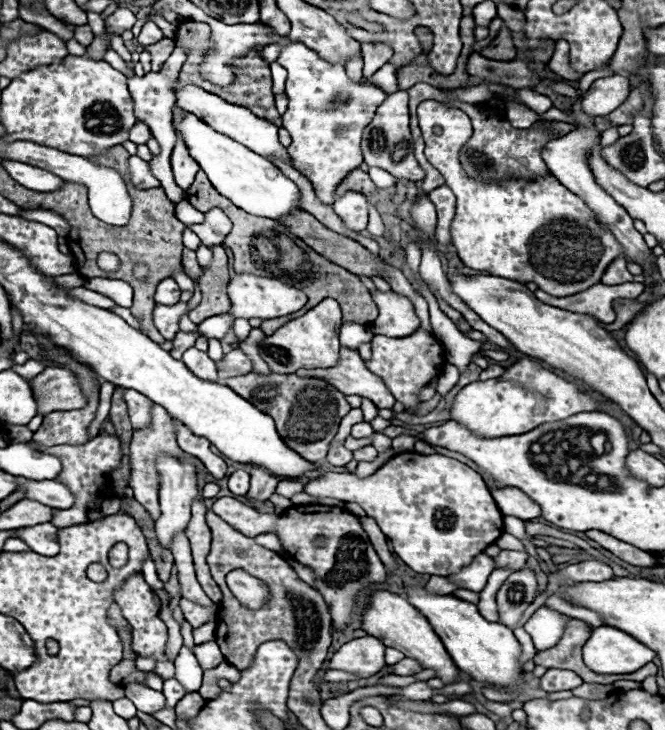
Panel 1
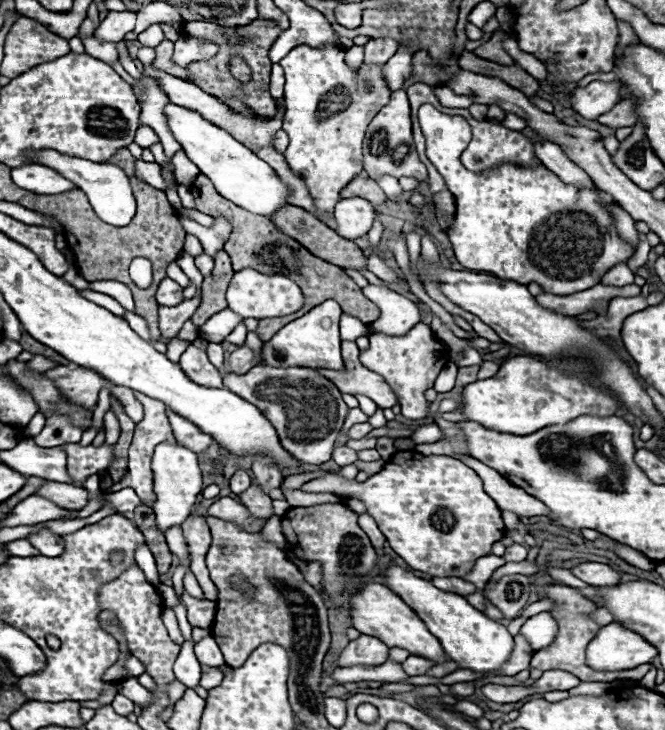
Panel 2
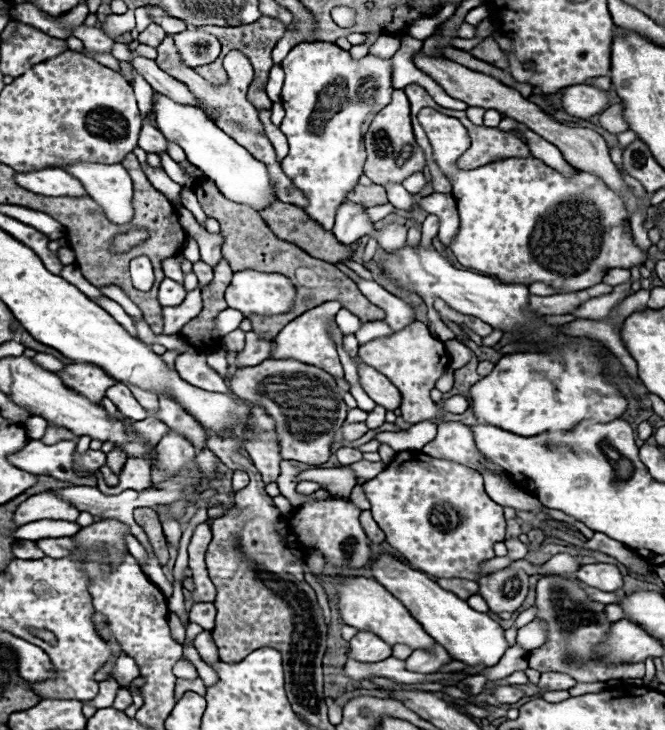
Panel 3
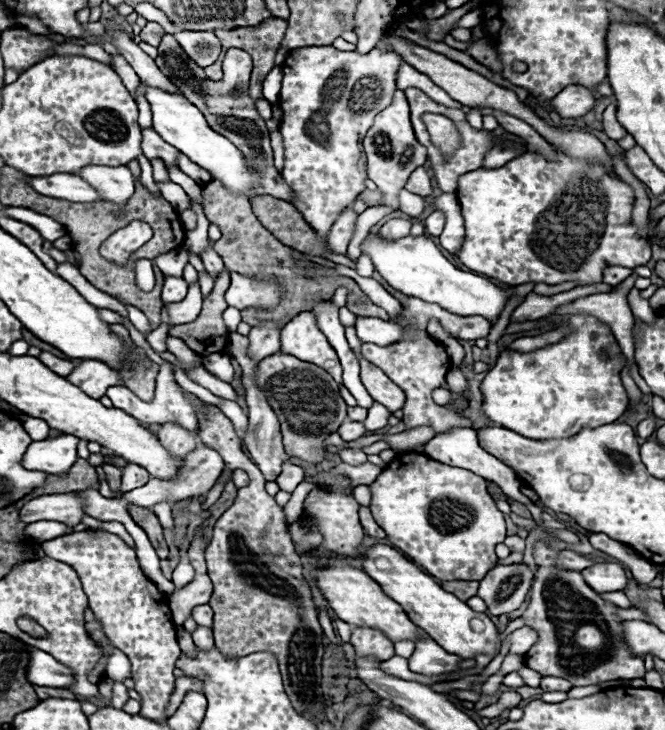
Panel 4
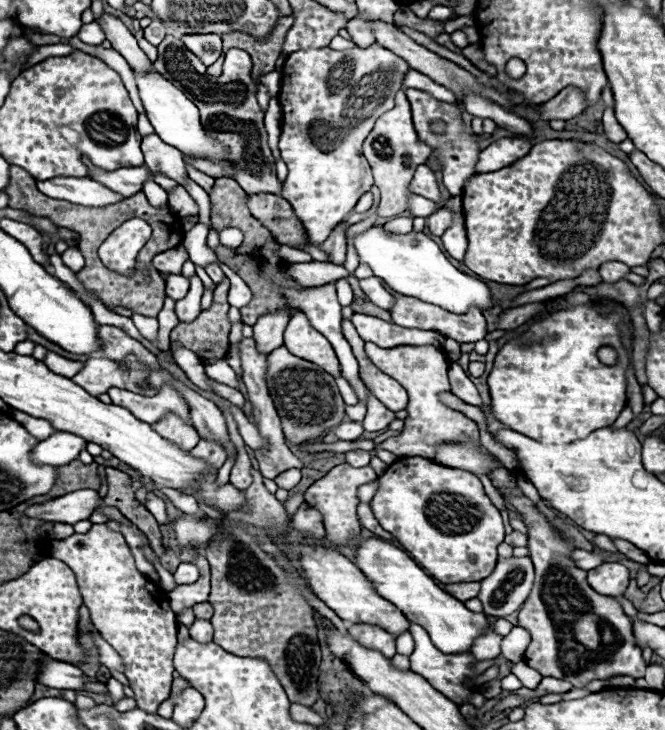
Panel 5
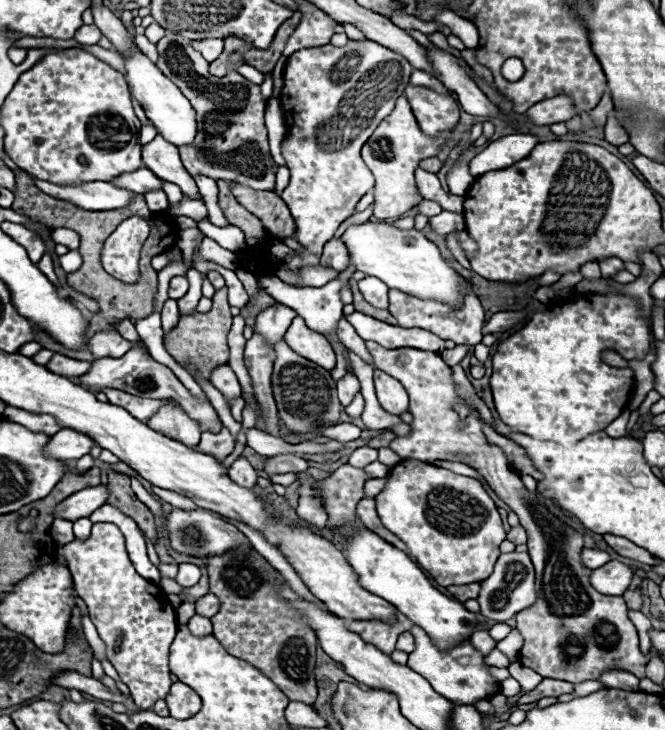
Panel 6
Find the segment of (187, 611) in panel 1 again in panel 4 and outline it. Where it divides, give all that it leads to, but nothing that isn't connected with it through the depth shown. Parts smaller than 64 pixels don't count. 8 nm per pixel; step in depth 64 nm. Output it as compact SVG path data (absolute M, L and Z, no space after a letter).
M200 604L192 610L192 618L196 620L196 624L202 624L202 626L210 626L212 624L212 608L208 604Z

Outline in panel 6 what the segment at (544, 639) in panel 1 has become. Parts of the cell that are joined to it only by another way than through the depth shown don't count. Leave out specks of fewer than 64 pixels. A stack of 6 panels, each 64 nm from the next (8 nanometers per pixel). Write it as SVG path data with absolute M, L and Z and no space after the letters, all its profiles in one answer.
M512 630L504 640L500 640L498 642L498 650L500 652L504 652L508 658L512 658L512 660L518 660L518 654L520 654L520 646L522 646L522 636L520 636L520 632L518 630Z

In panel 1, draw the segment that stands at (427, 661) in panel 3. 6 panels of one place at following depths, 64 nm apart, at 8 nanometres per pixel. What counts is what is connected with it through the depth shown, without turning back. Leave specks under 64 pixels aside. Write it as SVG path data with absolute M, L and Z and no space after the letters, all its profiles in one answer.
M404 658L398 664L394 664L392 668L394 668L394 674L398 674L398 676L410 676L410 674L418 674L422 670L420 662L416 662L414 658Z

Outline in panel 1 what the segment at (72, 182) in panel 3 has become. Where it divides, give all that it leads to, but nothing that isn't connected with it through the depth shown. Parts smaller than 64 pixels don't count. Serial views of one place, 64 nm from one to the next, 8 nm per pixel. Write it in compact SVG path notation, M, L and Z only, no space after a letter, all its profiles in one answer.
M4 160L2 162L4 168L8 170L8 174L24 188L28 190L36 190L36 192L54 192L60 190L64 186L64 180L48 170L42 170L38 166L30 166L30 164L22 164L22 162L10 162Z

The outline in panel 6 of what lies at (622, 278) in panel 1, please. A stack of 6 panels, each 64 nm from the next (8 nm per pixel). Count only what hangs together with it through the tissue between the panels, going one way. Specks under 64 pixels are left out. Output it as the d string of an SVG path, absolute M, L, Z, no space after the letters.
M604 258L598 264L602 268L602 278L612 278L618 270L624 270L624 262L620 258Z

